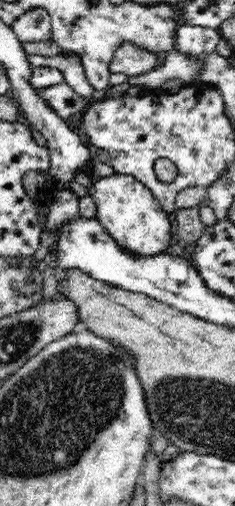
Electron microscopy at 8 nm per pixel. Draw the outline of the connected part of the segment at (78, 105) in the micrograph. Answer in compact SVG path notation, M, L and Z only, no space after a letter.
M66 82L39 90L40 97L64 119L83 111L89 99L76 93Z

